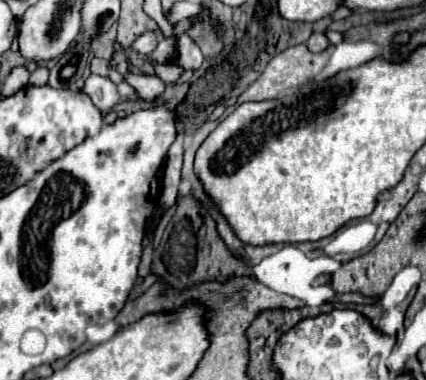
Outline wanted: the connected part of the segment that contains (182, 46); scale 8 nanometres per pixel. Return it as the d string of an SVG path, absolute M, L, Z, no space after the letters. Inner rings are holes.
M181 35L179 41L177 41L177 47L179 47L179 57L177 57L177 63L183 67L183 69L199 69L201 67L204 57L199 47L191 41L189 35Z

